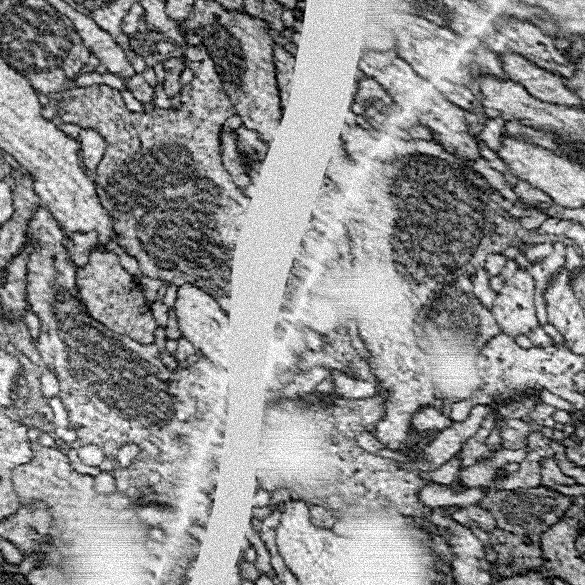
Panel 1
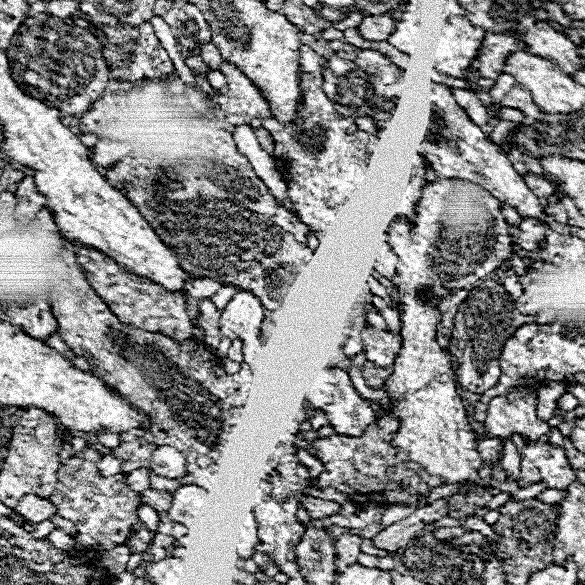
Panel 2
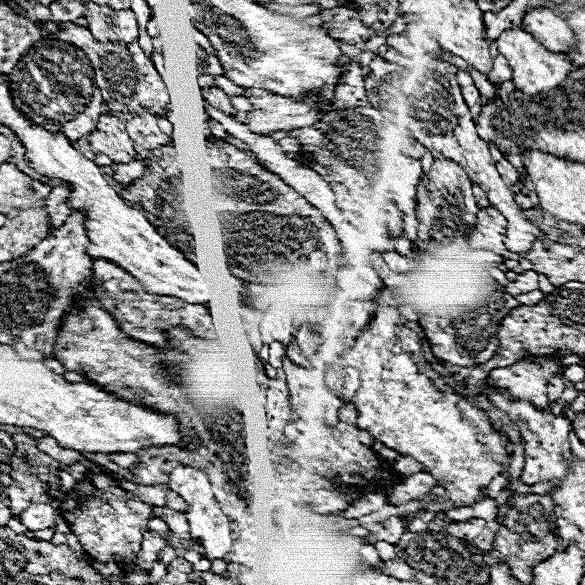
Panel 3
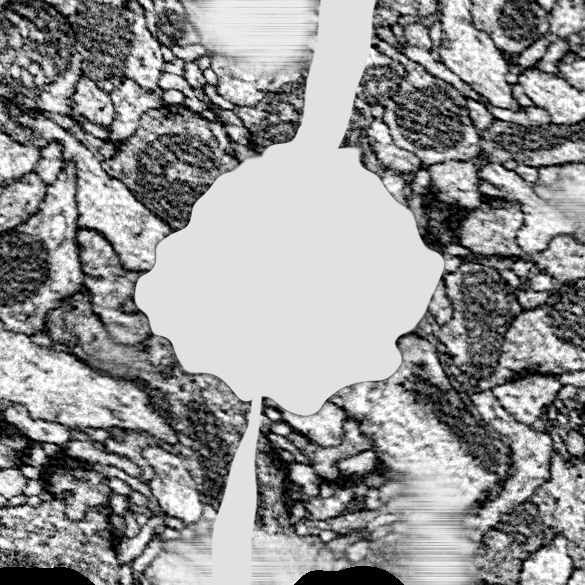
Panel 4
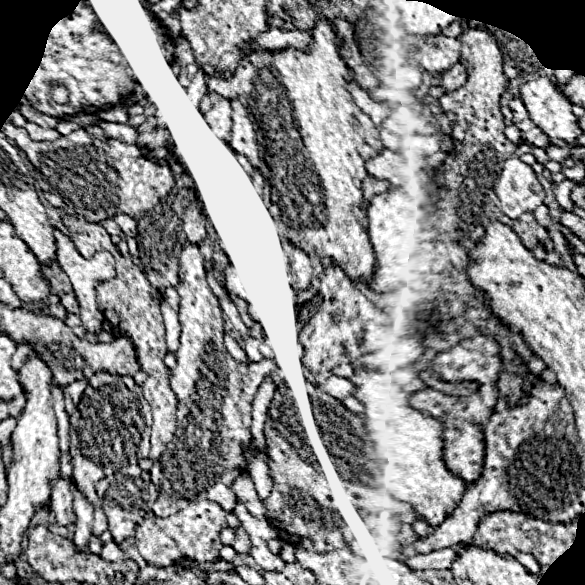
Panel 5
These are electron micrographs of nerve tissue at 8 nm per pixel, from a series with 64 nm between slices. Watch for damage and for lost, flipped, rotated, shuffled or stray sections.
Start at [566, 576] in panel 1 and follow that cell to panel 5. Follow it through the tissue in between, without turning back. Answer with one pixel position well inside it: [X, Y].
[228, 14]

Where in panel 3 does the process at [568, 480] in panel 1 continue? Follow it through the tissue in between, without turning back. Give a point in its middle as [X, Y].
[547, 445]

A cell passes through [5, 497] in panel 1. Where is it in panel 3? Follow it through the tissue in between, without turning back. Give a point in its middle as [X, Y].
[35, 474]

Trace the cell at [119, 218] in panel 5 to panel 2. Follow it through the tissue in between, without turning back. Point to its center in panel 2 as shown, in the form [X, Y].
[544, 316]

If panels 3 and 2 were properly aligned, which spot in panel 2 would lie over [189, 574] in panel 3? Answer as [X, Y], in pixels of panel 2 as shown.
[171, 550]

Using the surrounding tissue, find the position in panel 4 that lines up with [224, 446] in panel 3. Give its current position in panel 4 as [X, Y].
[191, 426]

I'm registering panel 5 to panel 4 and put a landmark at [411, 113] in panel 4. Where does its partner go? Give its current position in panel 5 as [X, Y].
[122, 437]

